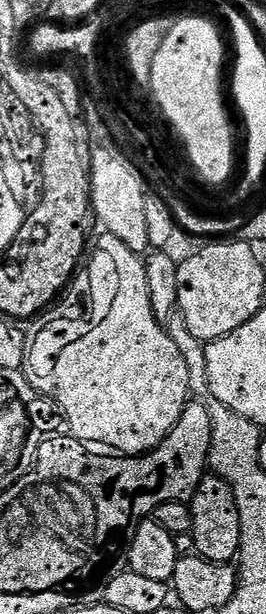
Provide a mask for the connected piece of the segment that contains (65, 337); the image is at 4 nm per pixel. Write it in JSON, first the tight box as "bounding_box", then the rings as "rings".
{"bounding_box":[22,232,194,455],"rings":[[[101,232],[99,236],[93,236],[86,246],[88,254],[82,261],[82,269],[85,269],[85,273],[81,272],[71,282],[66,296],[59,304],[35,318],[36,334],[33,337],[31,334],[30,340],[27,342],[22,372],[37,393],[47,398],[49,402],[56,401],[57,407],[64,412],[64,417],[68,420],[69,427],[72,428],[69,429],[71,436],[75,437],[77,441],[83,441],[92,447],[103,447],[105,450],[115,451],[120,455],[149,453],[151,449],[157,449],[163,443],[168,432],[178,423],[184,408],[188,406],[190,400],[188,388],[192,385],[194,373],[189,369],[186,359],[182,359],[182,351],[178,351],[167,328],[156,318],[156,312],[150,303],[150,283],[146,279],[146,264],[142,260],[141,254],[130,251],[130,247],[126,247],[126,243],[122,243],[122,239],[118,239],[114,235]]]}

